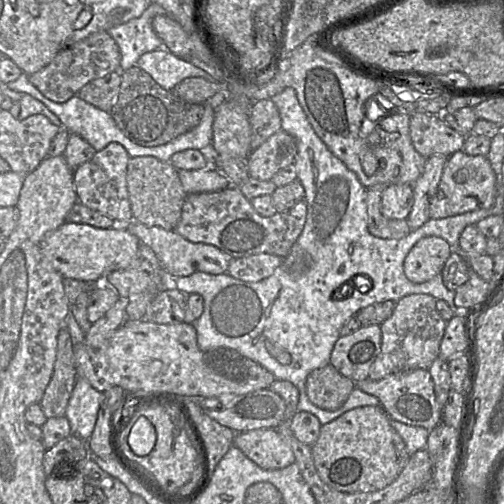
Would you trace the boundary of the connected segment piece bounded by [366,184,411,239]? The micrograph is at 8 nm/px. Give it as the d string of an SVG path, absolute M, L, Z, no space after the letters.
M377 184L366 191L368 231L377 238L401 239L411 232L407 219L388 219L381 211L381 195L388 186Z

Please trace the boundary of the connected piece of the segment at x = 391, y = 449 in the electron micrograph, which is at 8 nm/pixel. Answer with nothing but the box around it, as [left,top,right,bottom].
[311,406,410,493]

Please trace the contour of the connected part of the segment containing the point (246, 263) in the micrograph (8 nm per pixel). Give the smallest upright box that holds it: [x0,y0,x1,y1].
[226,253,283,282]

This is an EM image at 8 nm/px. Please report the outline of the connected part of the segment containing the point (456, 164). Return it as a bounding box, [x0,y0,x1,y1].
[430,150,496,219]

